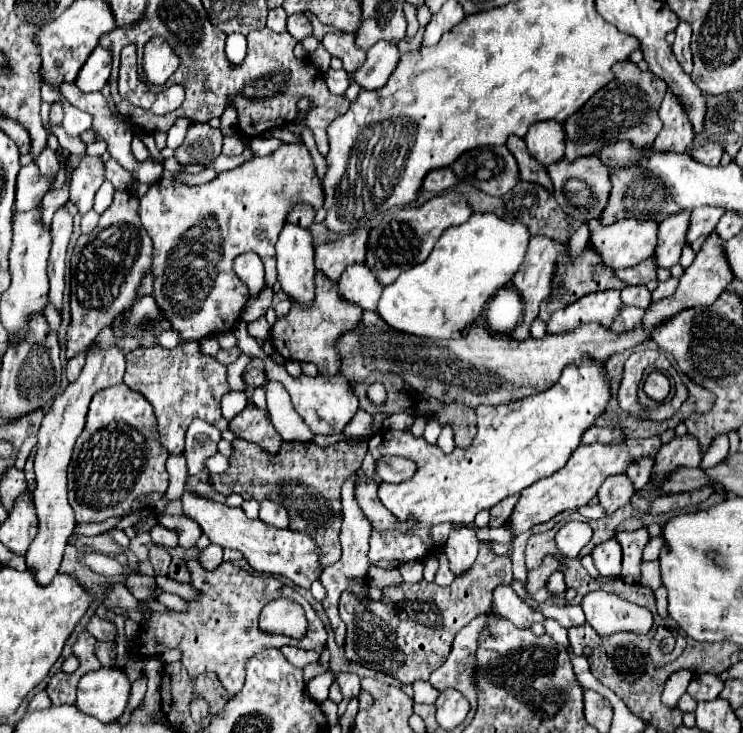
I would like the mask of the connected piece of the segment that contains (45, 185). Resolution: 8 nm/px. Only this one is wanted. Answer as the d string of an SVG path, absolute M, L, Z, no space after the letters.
M22 166L16 180L16 212L34 210L50 186L52 182L44 182L36 166Z

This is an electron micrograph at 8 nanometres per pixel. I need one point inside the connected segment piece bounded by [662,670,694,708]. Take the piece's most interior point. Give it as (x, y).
(677, 683)

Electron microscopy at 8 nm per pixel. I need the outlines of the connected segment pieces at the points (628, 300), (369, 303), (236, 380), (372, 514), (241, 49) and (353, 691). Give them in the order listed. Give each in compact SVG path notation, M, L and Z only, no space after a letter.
M626 286L622 290L622 302L624 302L624 306L648 308L650 306L650 292L646 286Z
M350 264L344 274L338 280L338 292L344 300L364 308L364 310L376 310L382 284L378 282L376 274L364 264Z
M242 353L234 363L227 366L227 380L232 391L245 390L242 374L252 358L253 356Z
M358 478L356 482L356 498L358 504L362 508L362 512L366 514L366 518L372 522L374 528L378 530L390 530L396 528L398 520L394 518L394 514L390 514L386 510L386 506L380 502L378 494L378 484L374 480L366 480L366 478Z
M230 34L226 40L226 58L230 64L240 64L246 58L246 36Z
M336 672L336 682L342 690L344 698L354 698L360 694L360 678L356 674L348 674L348 672Z

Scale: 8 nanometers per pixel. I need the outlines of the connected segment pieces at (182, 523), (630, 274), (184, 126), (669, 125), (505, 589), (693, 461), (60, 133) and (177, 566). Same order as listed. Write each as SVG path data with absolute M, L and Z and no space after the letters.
M158 516L160 524L168 526L170 530L174 530L178 534L178 546L188 550L188 548L194 548L198 538L202 536L202 530L200 526L196 526L196 522L192 522L190 518L184 518L184 516Z
M648 258L646 262L640 262L632 268L624 268L618 270L618 278L622 278L626 284L648 284L650 280L656 280L656 272L658 272L658 264L656 258Z
M178 118L178 120L174 122L174 126L168 130L168 148L176 150L176 148L184 142L190 124L192 124L190 118Z
M666 90L658 116L664 122L664 128L652 146L656 146L656 150L686 152L694 138L694 126L688 118L686 106L680 102L680 98L676 98L672 90Z
M496 586L494 588L494 608L496 612L510 620L514 626L522 630L530 630L532 624L544 622L544 614L530 608L526 602L520 600L520 596L510 586Z
M692 434L674 436L656 454L656 464L654 464L654 470L652 470L652 482L658 484L668 472L672 472L678 466L698 468L700 462L702 462L702 456L704 456L702 448Z
M50 124L50 128L52 128L52 132L58 136L60 146L66 148L66 150L70 150L70 154L80 156L80 158L86 154L86 144L84 144L80 138L70 138L70 136L64 132L62 126L54 126L54 124Z
M174 558L172 560L168 578L176 580L176 582L190 582L190 572L188 572L188 566L186 566L186 562L182 558Z

